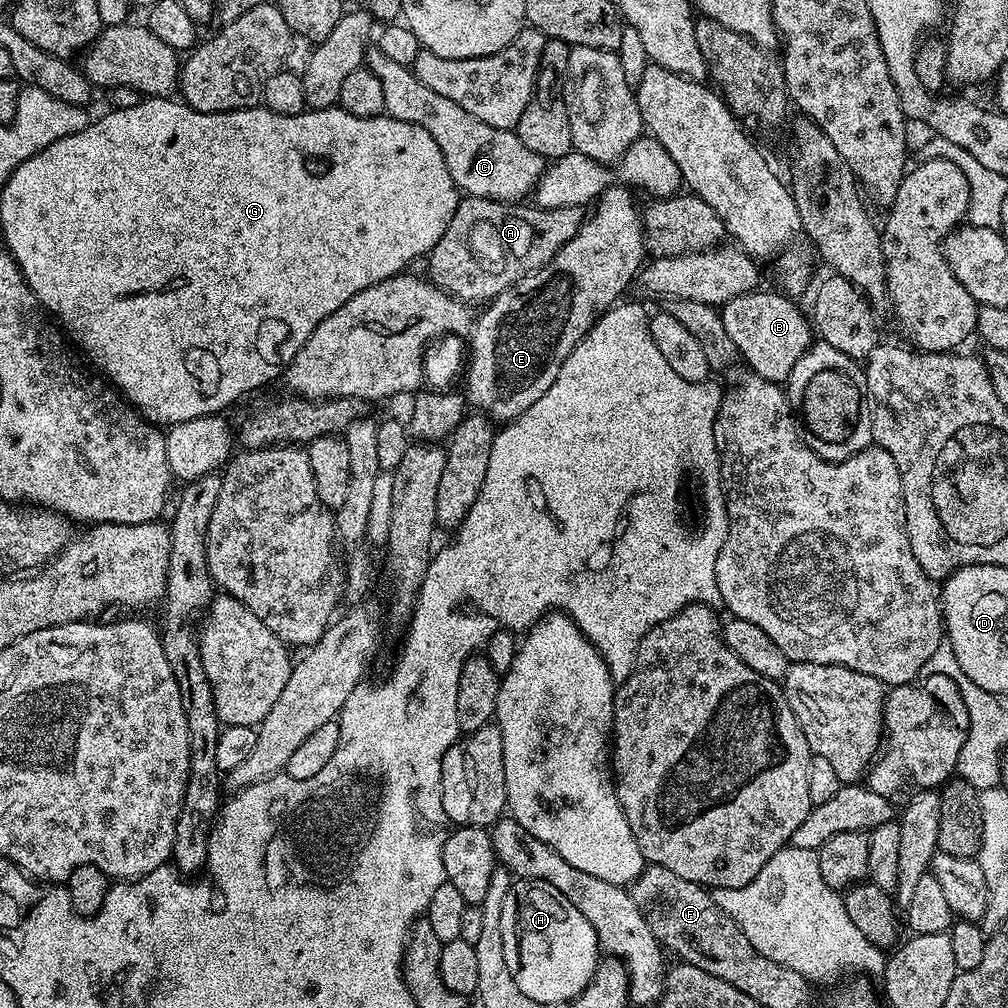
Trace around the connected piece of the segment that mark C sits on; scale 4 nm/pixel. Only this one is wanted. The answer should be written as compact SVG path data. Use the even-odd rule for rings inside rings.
M372 46L366 53L366 67L378 74L378 80L382 82L382 90L386 93L385 113L395 120L422 126L422 130L429 132L434 142L438 142L446 166L461 193L520 202L545 176L544 157L530 150L530 146L526 146L515 131L486 126L486 122L474 118L474 114L466 114L458 102L450 102L450 98L442 98L442 94L430 90L430 86L418 82L416 73L409 65L393 62L380 52L379 47Z

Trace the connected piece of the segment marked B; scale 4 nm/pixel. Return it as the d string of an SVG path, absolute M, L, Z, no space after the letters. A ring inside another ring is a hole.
M762 291L743 292L741 296L735 296L723 305L726 334L730 334L741 357L745 361L748 359L748 364L752 367L749 369L755 375L763 380L784 382L794 370L794 362L798 362L798 358L802 358L804 352L812 347L814 328L805 309L803 312L793 297L779 291Z

